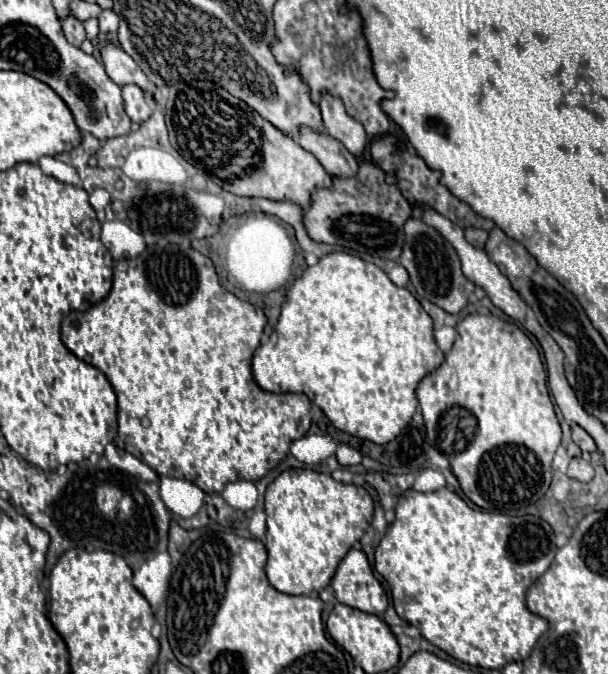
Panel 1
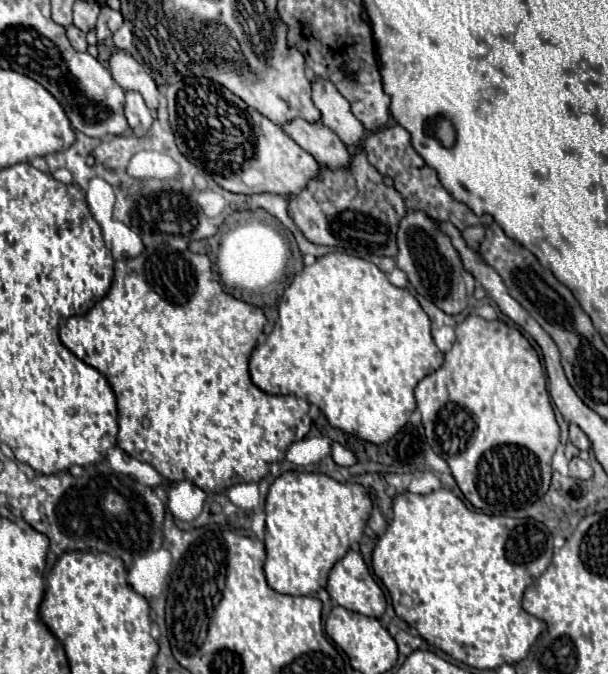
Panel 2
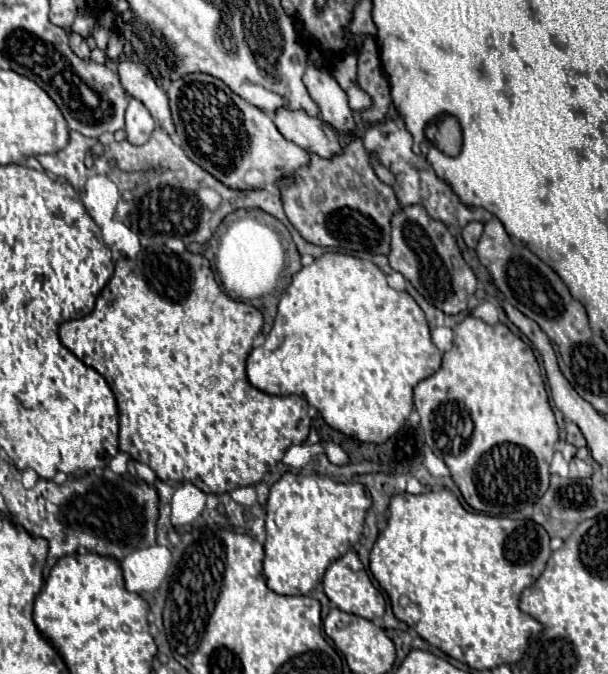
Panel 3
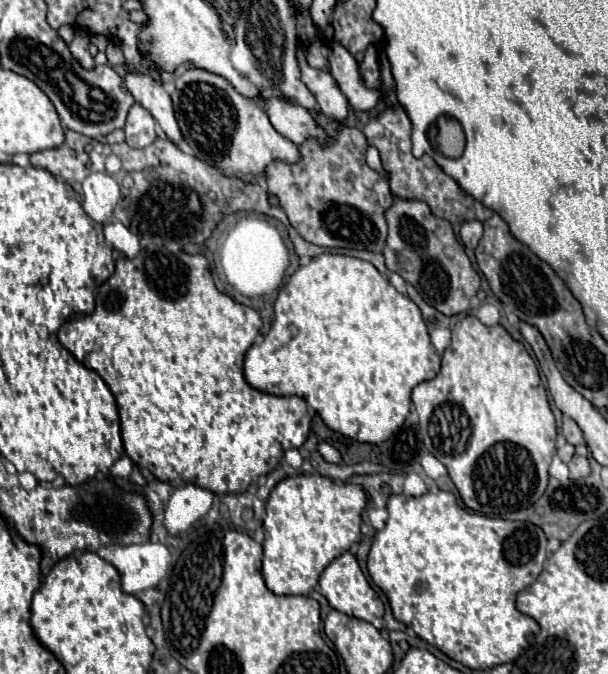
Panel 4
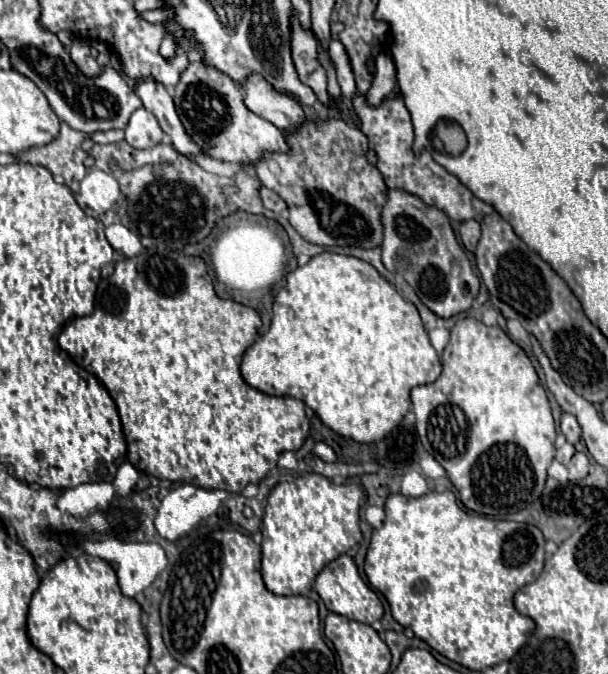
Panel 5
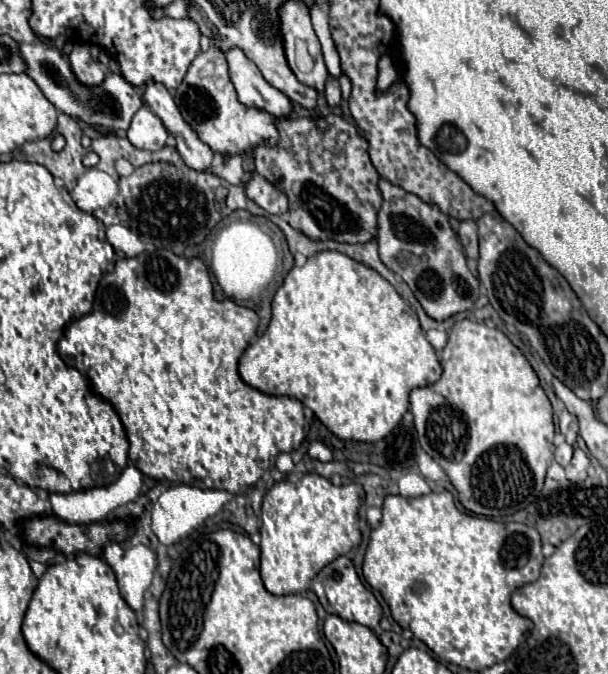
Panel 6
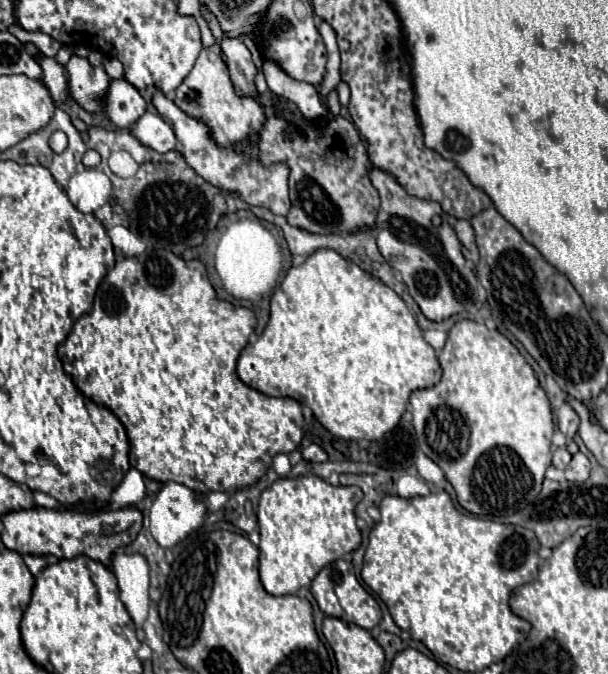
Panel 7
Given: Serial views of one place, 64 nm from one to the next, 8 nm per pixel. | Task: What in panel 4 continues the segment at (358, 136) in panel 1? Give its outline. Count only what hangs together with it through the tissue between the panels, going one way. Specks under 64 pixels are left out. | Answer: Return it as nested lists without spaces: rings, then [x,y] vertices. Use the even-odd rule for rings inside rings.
[[[300,46],[298,48],[298,54],[296,54],[298,64],[300,64],[300,70],[302,70],[302,82],[314,94],[314,98],[320,104],[320,110],[326,116],[330,116],[330,118],[334,118],[338,122],[344,122],[346,112],[348,112],[348,100],[346,100],[346,96],[338,90],[336,80],[328,72],[308,66],[306,52],[308,50],[304,46]]]

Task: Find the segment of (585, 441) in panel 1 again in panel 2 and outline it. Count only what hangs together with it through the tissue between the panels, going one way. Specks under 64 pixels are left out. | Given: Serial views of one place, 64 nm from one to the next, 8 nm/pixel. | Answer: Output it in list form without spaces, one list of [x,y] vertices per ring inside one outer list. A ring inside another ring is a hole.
[[[570,424],[568,436],[570,436],[570,442],[572,442],[576,448],[580,448],[580,450],[588,450],[588,448],[590,448],[590,440],[586,438],[586,434],[584,434],[576,424]]]

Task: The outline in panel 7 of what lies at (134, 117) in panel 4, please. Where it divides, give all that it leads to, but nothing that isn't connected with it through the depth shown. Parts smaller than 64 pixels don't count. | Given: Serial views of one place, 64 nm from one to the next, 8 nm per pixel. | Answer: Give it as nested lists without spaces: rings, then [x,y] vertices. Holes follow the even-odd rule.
[[[146,112],[132,128],[132,134],[148,148],[166,154],[176,148],[178,140],[176,134],[172,132],[172,126],[158,114]]]

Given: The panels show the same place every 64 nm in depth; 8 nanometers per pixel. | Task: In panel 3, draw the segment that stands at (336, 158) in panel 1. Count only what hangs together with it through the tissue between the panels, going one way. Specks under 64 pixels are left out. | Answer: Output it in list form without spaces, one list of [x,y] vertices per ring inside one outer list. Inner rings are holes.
[[[278,108],[272,120],[284,138],[292,140],[308,152],[330,158],[342,150],[338,136],[320,118],[312,118],[300,110]]]

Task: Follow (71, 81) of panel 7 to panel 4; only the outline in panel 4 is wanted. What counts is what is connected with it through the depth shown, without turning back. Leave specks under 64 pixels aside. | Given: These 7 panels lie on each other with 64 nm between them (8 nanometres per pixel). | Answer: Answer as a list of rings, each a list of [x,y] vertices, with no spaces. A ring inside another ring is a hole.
[[[76,34],[74,40],[72,40],[72,44],[70,44],[70,52],[72,52],[72,56],[74,56],[84,68],[94,68],[94,58],[92,58],[88,46],[90,46],[90,38]]]

